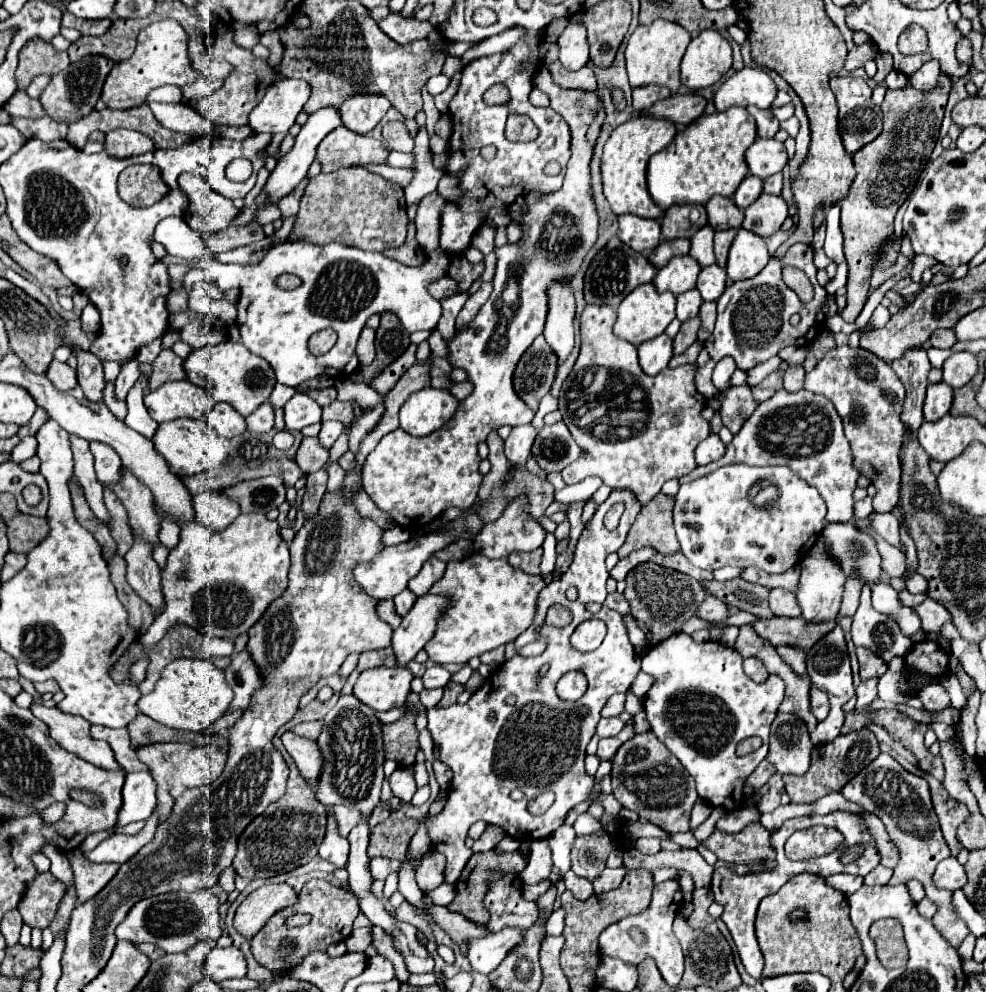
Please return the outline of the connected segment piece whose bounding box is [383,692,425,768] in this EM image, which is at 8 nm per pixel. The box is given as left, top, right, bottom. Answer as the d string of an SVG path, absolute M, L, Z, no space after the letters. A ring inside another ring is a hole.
M411 692L406 700L407 712L393 724L383 726L383 750L385 760L395 760L399 768L409 768L415 764L415 754L419 748L419 731L415 728L415 718L425 710L421 706L419 694Z

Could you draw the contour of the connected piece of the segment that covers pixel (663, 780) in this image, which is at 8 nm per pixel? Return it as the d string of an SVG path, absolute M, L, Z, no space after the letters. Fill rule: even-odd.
M651 730L633 736L617 750L613 758L611 782L613 796L619 800L619 804L637 812L639 818L667 832L689 830L691 808L699 798L695 792L695 780L687 774L687 770L683 770L681 762L667 750L667 746L663 746L663 742L659 742L659 738L655 738Z

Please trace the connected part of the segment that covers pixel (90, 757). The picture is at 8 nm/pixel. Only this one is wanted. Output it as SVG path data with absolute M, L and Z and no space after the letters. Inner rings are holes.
M31 704L31 712L39 720L47 722L47 726L51 730L51 738L55 742L59 742L59 746L63 746L65 750L71 750L73 754L77 754L79 758L83 758L95 766L121 770L119 764L115 762L113 750L107 746L107 742L91 738L89 724L83 718L63 714L55 706L45 708L41 704Z

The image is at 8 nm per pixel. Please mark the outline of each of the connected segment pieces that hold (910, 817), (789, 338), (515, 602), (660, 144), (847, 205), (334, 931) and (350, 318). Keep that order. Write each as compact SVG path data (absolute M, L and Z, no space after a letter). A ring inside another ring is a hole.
M881 752L869 766L865 766L853 780L849 780L845 784L841 794L847 800L859 804L865 812L875 814L877 818L883 820L889 836L893 838L893 842L897 844L897 848L901 852L899 864L891 876L889 884L893 886L897 882L909 882L911 878L919 880L925 888L927 898L939 906L939 910L933 918L935 928L943 934L943 938L947 938L947 942L953 948L959 948L963 938L969 934L969 928L953 910L953 904L951 904L953 892L939 890L937 886L933 886L935 866L941 860L949 858L949 846L941 834L939 820L937 820L937 814L933 810L933 804L931 804L927 780L923 776L915 776L915 774L907 772L897 760L893 760L889 754Z
M795 244L789 248L783 260L771 258L769 264L759 272L759 276L743 282L731 282L723 296L717 300L717 324L709 340L705 342L709 360L703 367L698 367L695 374L695 384L697 390L703 394L706 399L711 399L717 394L718 389L712 383L712 372L719 362L719 358L731 356L737 364L739 370L749 370L771 356L775 356L781 348L785 346L807 346L823 330L825 324L825 314L821 312L823 300L827 296L825 288L819 286L817 278L817 268L813 264L813 248L809 244ZM783 266L795 266L803 270L815 288L815 298L807 304L803 304L793 290L789 290L783 280L781 280L781 268ZM799 314L801 322L797 326L789 324L789 316Z
M471 554L459 562L449 562L446 570L445 562L431 557L409 582L409 590L417 596L427 594L431 588L431 594L449 598L445 612L439 616L435 636L425 644L429 660L437 664L469 662L469 666L477 670L481 661L473 656L481 656L483 652L489 652L501 644L513 642L533 624L537 598L545 586L547 584L543 576L531 576L523 570L517 570L507 562L507 558L489 560L483 558L483 554Z
M633 116L631 120L627 120L625 124L617 126L613 130L613 134L609 136L609 140L605 142L603 148L603 156L601 156L601 178L603 178L603 194L611 206L611 210L619 216L619 214L635 214L635 216L643 216L643 218L661 218L663 210L651 200L649 192L647 192L647 182L645 182L645 170L647 170L647 160L655 154L661 152L665 146L671 144L671 140L675 138L675 124L669 120L651 120L651 118L637 118Z
M941 74L939 86L931 94L913 90L911 84L907 84L903 90L889 90L881 104L883 132L863 150L853 154L857 178L851 184L849 196L841 202L841 230L845 238L843 246L845 260L849 264L849 278L845 286L847 306L841 312L845 322L855 322L867 302L871 274L875 270L875 262L879 262L879 250L883 250L883 242L893 236L893 218L899 206L913 192L917 178L923 172L939 138L939 126L949 90L951 80L945 74Z
M309 880L303 886L303 890L299 892L299 904L295 908L287 908L287 910L277 912L251 938L251 954L255 956L255 960L261 966L271 970L273 976L283 976L289 970L297 968L309 952L315 952L315 950L323 952L331 944L343 942L351 934L351 926L353 926L353 920L357 918L357 914L359 914L359 904L357 904L357 898L349 890L333 886L327 880ZM293 914L309 914L311 920L305 926L289 928L287 918Z
M183 218L161 220L153 232L153 240L159 242L167 250L167 254L191 260L193 268L201 268L201 270L209 272L209 278L213 282L217 282L221 290L239 288L241 298L237 302L237 326L241 332L241 342L247 350L251 350L253 354L267 360L269 366L275 370L277 382L287 384L287 386L299 386L305 380L321 376L321 374L325 374L323 368L331 370L333 374L343 374L343 376L353 374L359 368L357 354L355 354L357 338L359 338L359 334L361 334L361 330L371 314L391 310L399 316L399 320L403 322L407 332L433 330L433 328L437 328L437 322L441 318L439 300L435 300L427 292L427 284L443 278L443 274L447 272L447 266L449 266L447 254L441 248L431 252L423 266L411 268L411 266L405 266L401 262L395 262L395 260L383 256L381 252L365 252L359 248L343 246L339 242L331 242L331 244L323 244L323 246L317 246L311 242L283 242L283 244L273 246L255 266L253 264L245 266L245 264L221 264L213 258L207 258L203 262L203 240L201 240L199 232L191 230L185 224ZM285 272L299 276L301 286L297 286L295 290L279 288L277 278L279 278L279 274L285 274ZM319 328L333 328L335 332L339 332L339 338L337 338L337 344L327 354L313 356L313 354L307 354L307 340Z

